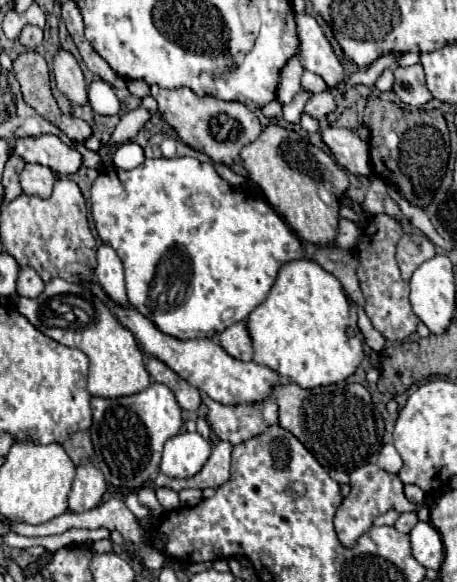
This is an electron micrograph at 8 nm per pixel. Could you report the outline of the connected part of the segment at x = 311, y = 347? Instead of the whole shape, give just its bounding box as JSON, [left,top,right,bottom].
[248,259,364,389]

